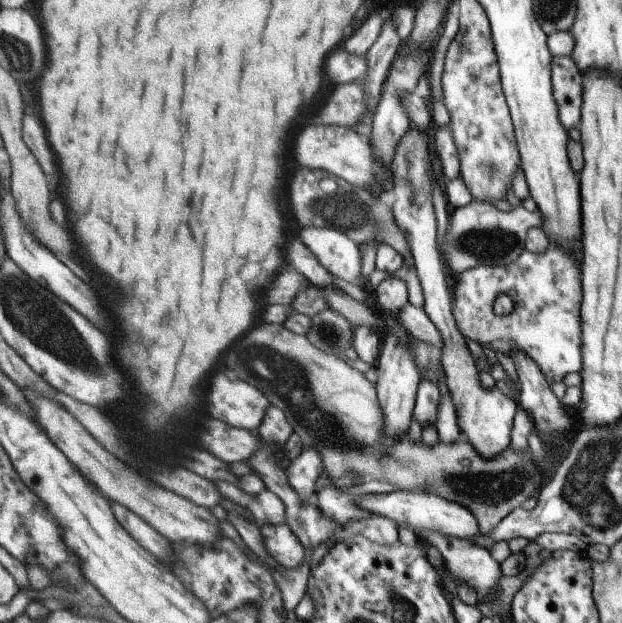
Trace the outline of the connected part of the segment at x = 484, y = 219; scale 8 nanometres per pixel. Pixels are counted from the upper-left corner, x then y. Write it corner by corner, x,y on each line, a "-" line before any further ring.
475,200
469,206
451,210
449,227
444,236
441,251
449,272
458,276
478,266
512,265
525,250
528,230
541,227
542,220
542,214
538,209
531,213
523,205
513,208
511,212
503,212
497,206

